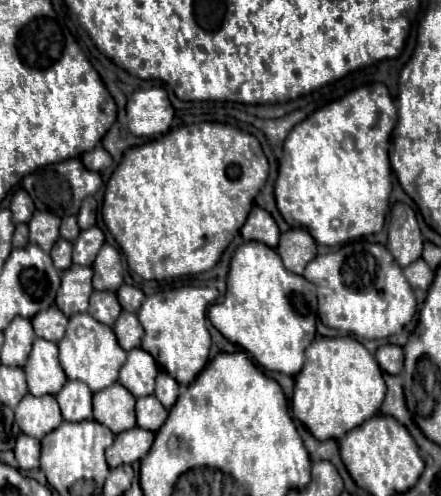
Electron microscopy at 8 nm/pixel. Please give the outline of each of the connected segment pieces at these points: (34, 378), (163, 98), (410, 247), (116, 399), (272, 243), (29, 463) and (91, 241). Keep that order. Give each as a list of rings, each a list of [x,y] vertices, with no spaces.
[[[34,340],[32,354],[24,370],[26,386],[32,396],[56,394],[68,380],[58,362],[58,344],[50,344],[50,340]]]
[[[162,88],[136,90],[126,106],[128,128],[134,136],[164,134],[174,118],[172,104]]]
[[[396,204],[390,214],[388,248],[404,268],[422,256],[422,234],[416,212],[408,204]]]
[[[116,382],[94,394],[94,420],[110,428],[112,434],[126,432],[136,426],[134,402],[134,396]]]
[[[252,208],[252,212],[248,214],[248,220],[244,222],[242,230],[240,230],[244,240],[258,240],[264,242],[270,248],[278,246],[278,226],[272,220],[272,216],[264,210],[264,208]]]
[[[22,434],[18,440],[16,440],[16,462],[22,470],[32,470],[38,462],[38,456],[40,456],[40,442]]]
[[[98,226],[82,230],[78,240],[74,240],[74,256],[72,256],[74,264],[92,266],[102,246],[104,246],[104,234]]]

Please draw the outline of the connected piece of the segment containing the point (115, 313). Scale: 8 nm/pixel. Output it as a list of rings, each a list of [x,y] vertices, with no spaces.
[[[94,292],[90,296],[90,308],[88,314],[94,316],[94,320],[112,326],[114,320],[120,316],[122,306],[118,304],[118,298],[114,292]]]

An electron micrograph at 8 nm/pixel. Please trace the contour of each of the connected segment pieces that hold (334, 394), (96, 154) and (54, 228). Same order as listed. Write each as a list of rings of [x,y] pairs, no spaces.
[[[316,338],[306,350],[306,364],[296,376],[296,388],[292,396],[294,416],[308,426],[316,440],[342,438],[352,428],[378,414],[378,408],[386,396],[386,384],[382,370],[372,354],[354,338]]]
[[[98,146],[98,148],[90,150],[90,152],[84,152],[80,160],[82,160],[82,164],[84,164],[88,170],[94,172],[100,172],[104,170],[104,168],[110,168],[113,164],[112,156],[110,156],[102,146]]]
[[[36,212],[30,220],[30,244],[38,244],[44,252],[50,252],[58,240],[60,218],[50,212]]]

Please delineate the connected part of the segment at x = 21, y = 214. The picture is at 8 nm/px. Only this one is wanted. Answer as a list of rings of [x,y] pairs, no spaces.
[[[18,190],[12,198],[12,204],[10,204],[10,212],[14,216],[14,222],[20,224],[20,222],[28,222],[34,214],[34,202],[30,200],[30,194],[26,190]]]

